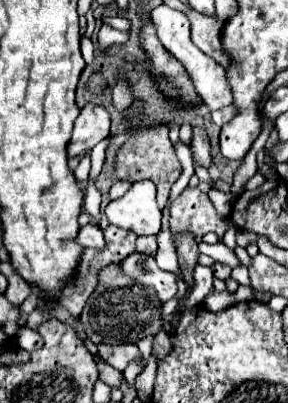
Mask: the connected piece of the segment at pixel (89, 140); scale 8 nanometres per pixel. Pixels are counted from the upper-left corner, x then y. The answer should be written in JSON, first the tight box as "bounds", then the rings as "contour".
{"bounds":[67,104,109,156],"contour":[[[87,104],[81,108],[75,120],[73,136],[67,144],[67,156],[79,156],[87,148],[93,148],[97,142],[101,142],[109,134],[109,124],[109,112],[103,106]]]}

